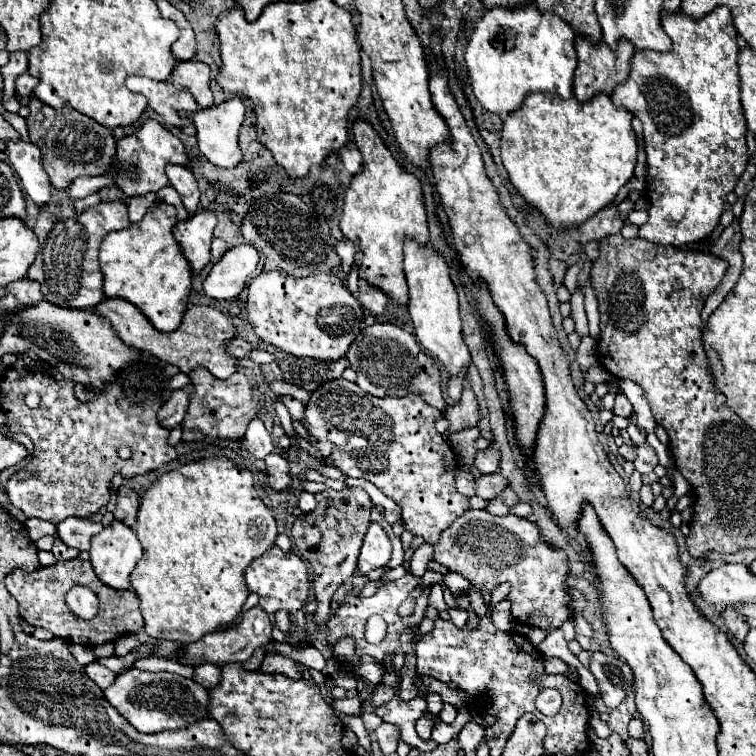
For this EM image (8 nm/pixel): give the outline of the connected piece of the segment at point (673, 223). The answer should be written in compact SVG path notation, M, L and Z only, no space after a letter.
M717 7L699 21L683 13L677 15L677 19L669 19L669 15L665 15L661 23L673 41L671 53L637 51L631 63L629 79L615 87L611 101L615 107L631 111L643 123L647 153L645 193L651 207L649 221L639 227L639 237L657 245L681 247L709 237L719 225L727 193L734 190L737 179L747 167L747 123L739 101L739 45L729 9Z

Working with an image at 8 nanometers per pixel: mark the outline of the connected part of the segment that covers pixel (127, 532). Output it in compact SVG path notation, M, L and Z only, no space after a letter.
M117 519L91 539L89 553L97 577L113 589L129 587L129 575L143 557L135 531Z

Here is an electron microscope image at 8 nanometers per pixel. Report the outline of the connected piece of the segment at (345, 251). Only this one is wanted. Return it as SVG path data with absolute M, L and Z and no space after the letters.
M343 239L343 241L337 243L337 249L335 249L335 251L337 251L337 255L341 257L341 269L343 269L345 273L349 273L351 267L353 267L353 257L355 257L355 253L357 253L355 243L349 241L349 239Z

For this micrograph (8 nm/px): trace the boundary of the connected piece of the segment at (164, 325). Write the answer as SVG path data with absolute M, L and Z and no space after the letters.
M163 201L153 203L139 223L131 223L127 229L111 231L99 249L99 261L105 275L105 295L123 297L137 305L159 331L175 331L187 309L191 295L191 267L185 259L179 243L173 237L177 211Z

